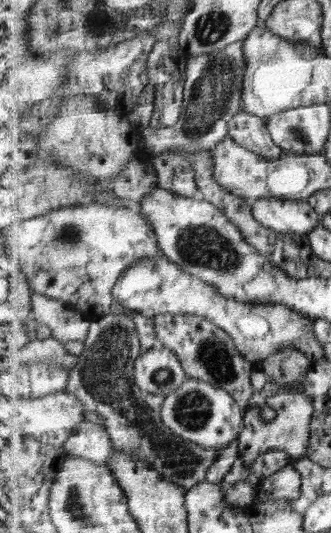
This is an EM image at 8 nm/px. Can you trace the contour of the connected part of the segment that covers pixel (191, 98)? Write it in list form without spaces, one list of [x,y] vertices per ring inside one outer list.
[[[244,40],[232,43],[225,50],[189,56],[187,59],[187,81],[185,82],[185,103],[182,108],[180,120],[173,127],[165,129],[155,129],[148,127],[139,130],[138,139],[141,150],[146,149],[151,152],[151,156],[158,155],[163,151],[186,149],[186,151],[212,151],[218,143],[229,136],[227,123],[230,122],[243,107],[243,82],[246,72],[246,60],[244,58]]]

